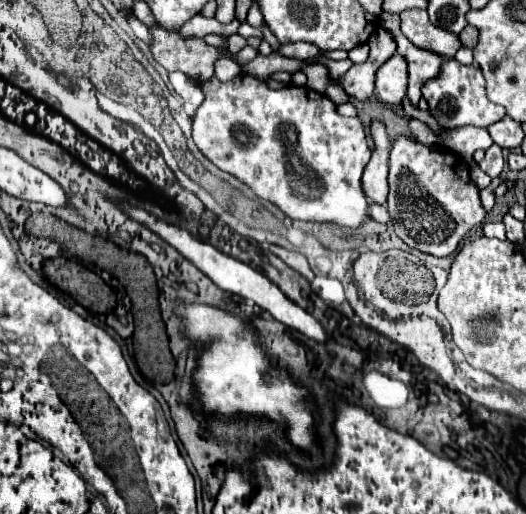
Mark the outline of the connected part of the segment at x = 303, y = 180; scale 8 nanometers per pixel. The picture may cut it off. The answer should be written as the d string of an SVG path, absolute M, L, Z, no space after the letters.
M240 73L222 83L210 77L200 83L204 103L192 119L192 137L198 149L222 171L244 181L260 199L278 205L290 219L336 223L342 227L360 227L368 215L368 199L362 191L362 171L370 159L364 127L356 117L340 117L336 105L324 95L308 87L270 89L266 81Z

